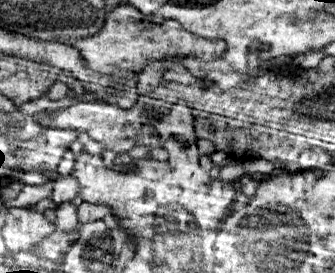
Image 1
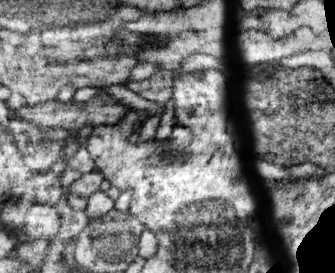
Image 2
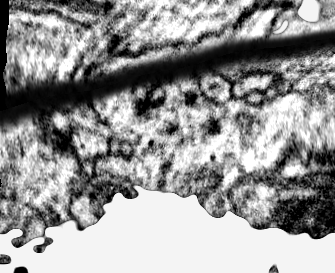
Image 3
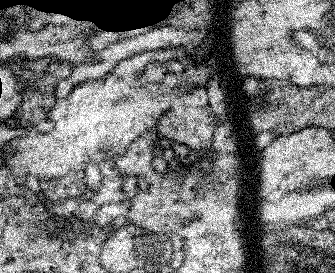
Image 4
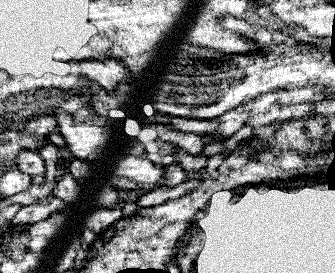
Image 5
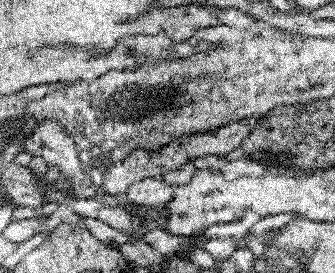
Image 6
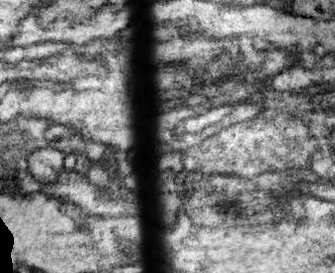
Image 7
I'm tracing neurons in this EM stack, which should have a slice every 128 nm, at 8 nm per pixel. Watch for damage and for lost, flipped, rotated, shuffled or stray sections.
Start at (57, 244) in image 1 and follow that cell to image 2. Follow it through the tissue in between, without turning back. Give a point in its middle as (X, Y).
(34, 253)

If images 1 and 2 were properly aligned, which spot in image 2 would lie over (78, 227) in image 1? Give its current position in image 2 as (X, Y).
(94, 223)

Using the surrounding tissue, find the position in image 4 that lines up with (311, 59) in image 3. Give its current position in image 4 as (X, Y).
(276, 113)

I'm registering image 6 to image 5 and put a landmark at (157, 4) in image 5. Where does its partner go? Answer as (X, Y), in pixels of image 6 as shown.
(111, 6)

